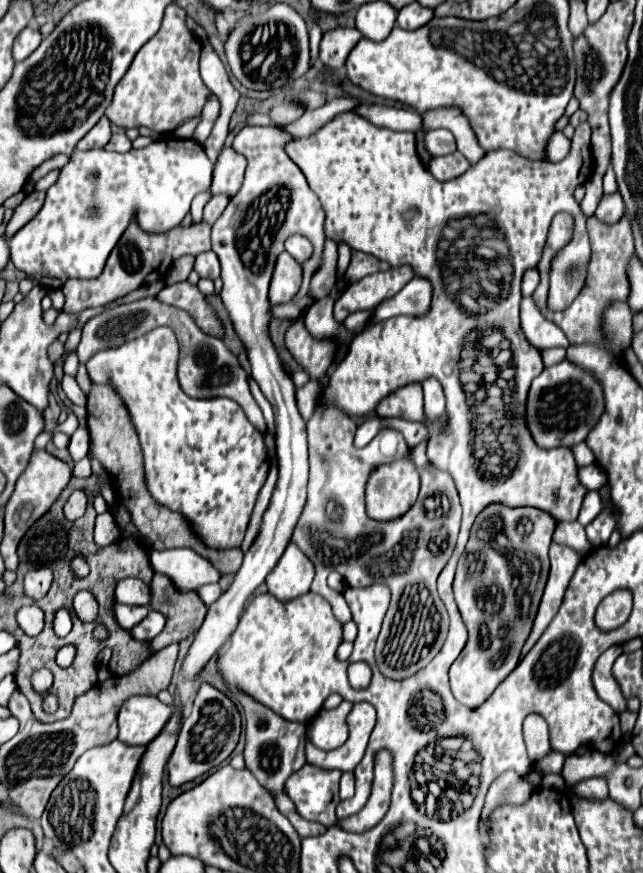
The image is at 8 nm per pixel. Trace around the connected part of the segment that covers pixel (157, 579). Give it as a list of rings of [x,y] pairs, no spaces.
[[[156,572],[152,578],[152,602],[154,610],[160,610],[166,616],[164,630],[150,642],[152,650],[160,650],[172,642],[180,642],[190,634],[198,632],[206,616],[206,604],[198,598],[196,592],[180,592],[174,588],[174,582]]]

